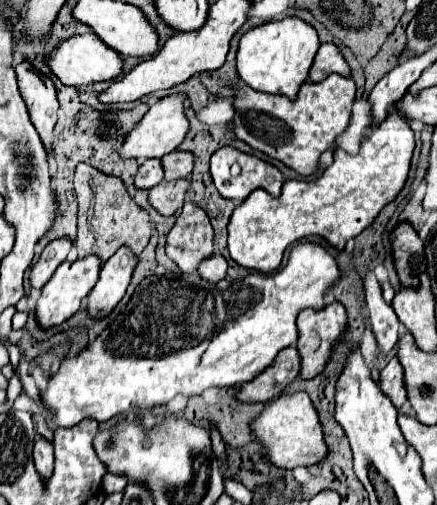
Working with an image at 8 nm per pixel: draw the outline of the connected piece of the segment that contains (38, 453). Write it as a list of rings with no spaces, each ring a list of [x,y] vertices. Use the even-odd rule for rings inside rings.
[[[37,439],[33,449],[33,459],[35,459],[35,469],[39,477],[49,479],[53,473],[53,445],[47,443],[45,439]]]

